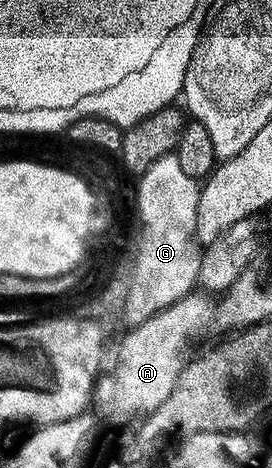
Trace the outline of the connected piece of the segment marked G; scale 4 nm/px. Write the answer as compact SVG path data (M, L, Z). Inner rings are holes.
M178 158L160 160L155 167L149 167L141 175L144 182L140 189L140 207L146 225L141 242L143 252L132 293L122 297L124 312L134 320L132 322L148 320L197 287L202 251L201 241L196 241L200 197L198 181L183 172Z

